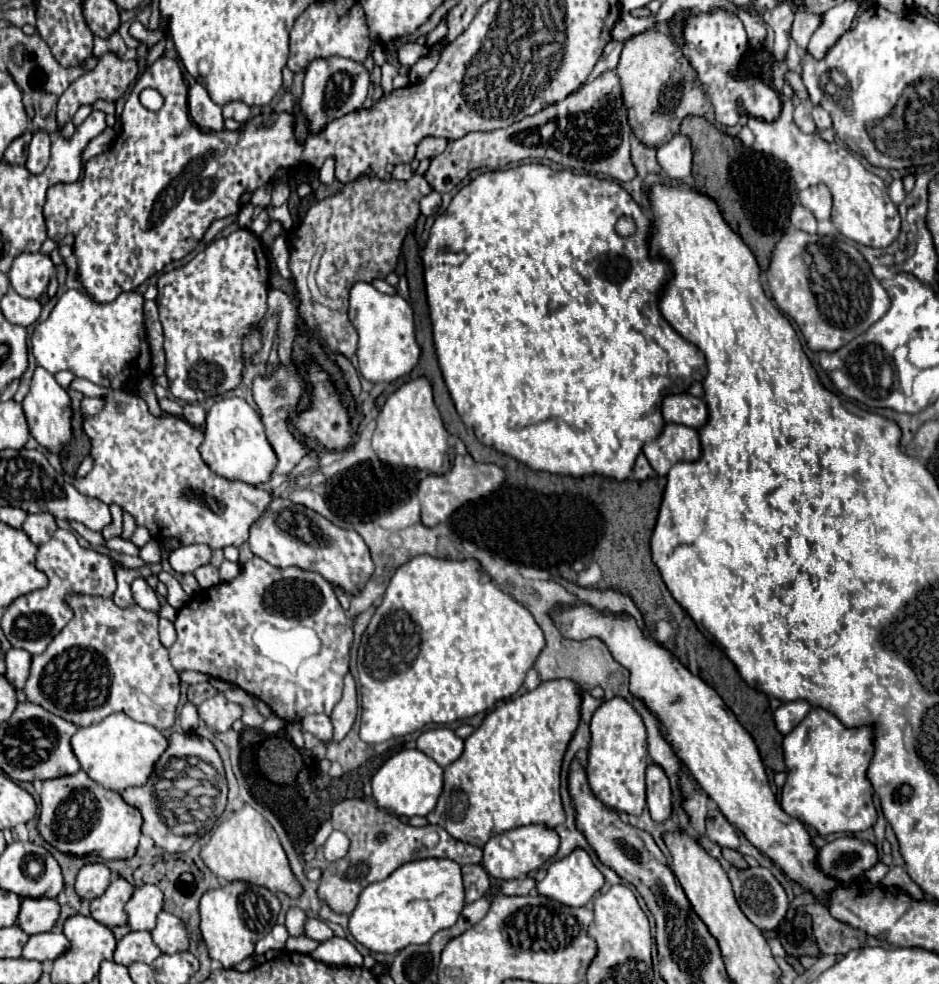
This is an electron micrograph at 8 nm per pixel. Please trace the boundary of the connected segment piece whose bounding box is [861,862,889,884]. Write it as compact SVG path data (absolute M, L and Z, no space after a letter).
M878 862L874 867L870 870L864 872L861 876L868 879L869 882L873 884L877 884L884 878L884 876L889 871L889 867L883 864L882 862Z

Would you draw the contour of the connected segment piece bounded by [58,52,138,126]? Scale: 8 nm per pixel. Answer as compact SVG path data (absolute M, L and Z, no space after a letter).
M106 52L104 56L100 56L100 60L92 72L74 80L68 86L68 90L60 96L60 100L58 100L58 124L64 126L68 120L72 120L74 112L82 104L94 104L100 98L110 100L110 102L120 100L126 94L126 90L130 88L130 84L136 82L136 76L138 76L138 62L136 60L122 60L114 52Z

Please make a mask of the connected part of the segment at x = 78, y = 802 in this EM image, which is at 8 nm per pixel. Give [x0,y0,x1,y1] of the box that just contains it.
[38,772,142,860]

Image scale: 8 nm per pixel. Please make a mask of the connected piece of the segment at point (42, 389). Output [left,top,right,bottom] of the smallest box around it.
[22,366,70,454]

